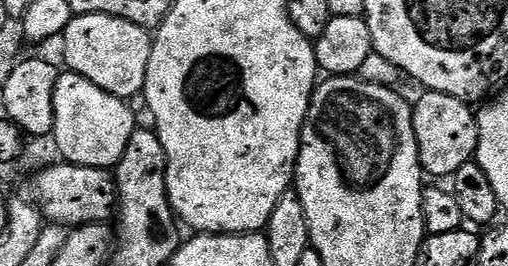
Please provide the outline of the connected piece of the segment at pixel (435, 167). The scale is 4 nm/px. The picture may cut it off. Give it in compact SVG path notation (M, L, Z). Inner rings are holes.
M439 92L421 93L418 104L413 105L414 129L418 143L418 157L427 177L453 177L460 166L471 163L478 151L478 118L475 109L460 98Z

